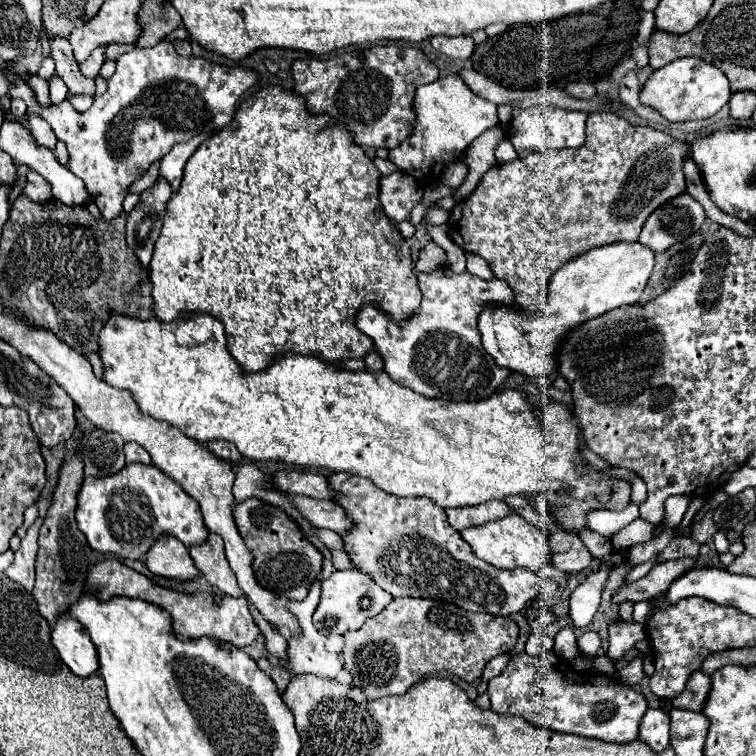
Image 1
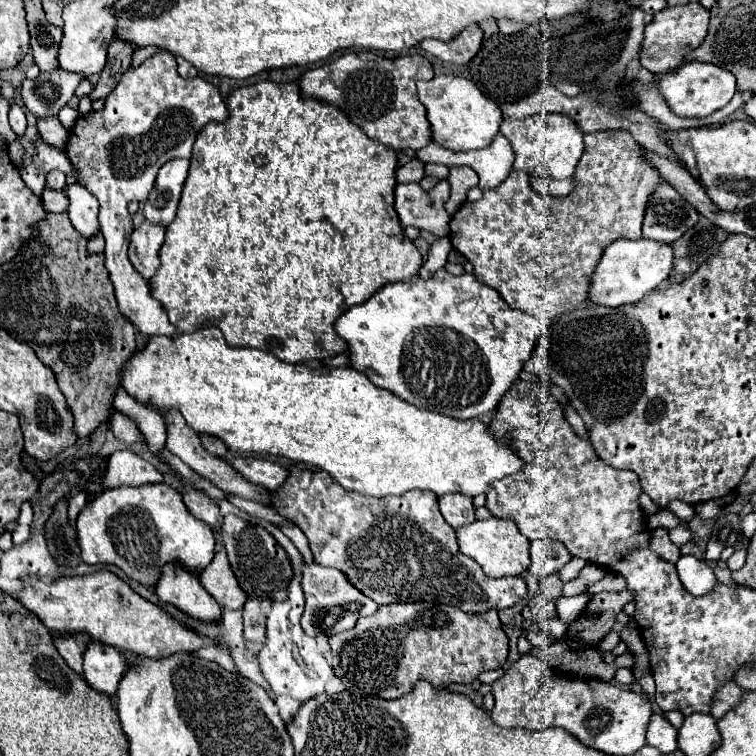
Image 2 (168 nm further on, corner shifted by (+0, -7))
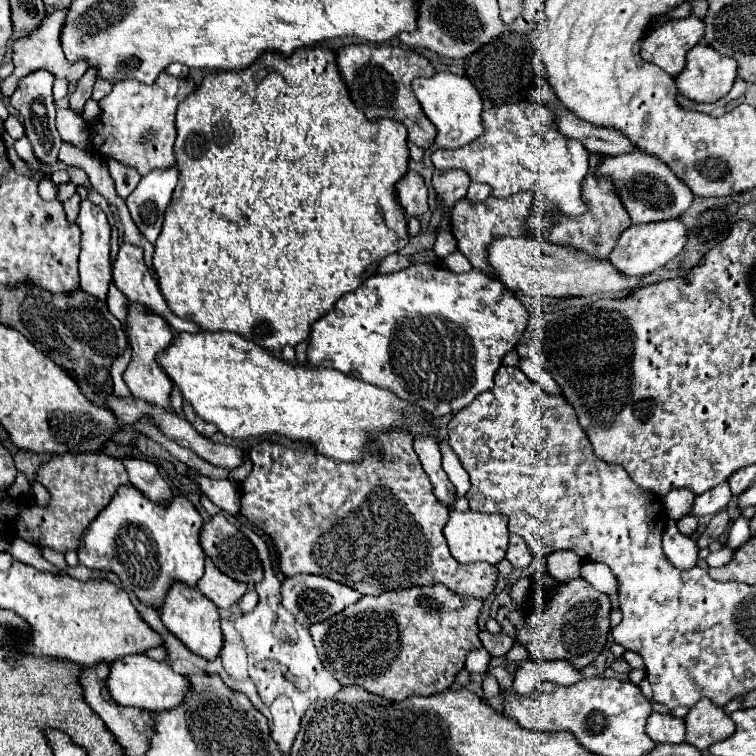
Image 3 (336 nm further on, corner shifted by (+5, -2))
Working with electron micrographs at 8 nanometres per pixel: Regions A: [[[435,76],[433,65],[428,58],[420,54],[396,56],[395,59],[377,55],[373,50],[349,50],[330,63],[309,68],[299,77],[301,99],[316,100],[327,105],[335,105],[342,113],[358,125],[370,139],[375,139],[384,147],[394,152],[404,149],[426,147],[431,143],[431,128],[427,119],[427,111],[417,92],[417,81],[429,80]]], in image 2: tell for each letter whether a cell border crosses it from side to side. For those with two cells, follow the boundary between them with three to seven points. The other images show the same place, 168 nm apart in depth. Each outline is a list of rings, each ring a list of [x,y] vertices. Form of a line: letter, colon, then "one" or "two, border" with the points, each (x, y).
A: one

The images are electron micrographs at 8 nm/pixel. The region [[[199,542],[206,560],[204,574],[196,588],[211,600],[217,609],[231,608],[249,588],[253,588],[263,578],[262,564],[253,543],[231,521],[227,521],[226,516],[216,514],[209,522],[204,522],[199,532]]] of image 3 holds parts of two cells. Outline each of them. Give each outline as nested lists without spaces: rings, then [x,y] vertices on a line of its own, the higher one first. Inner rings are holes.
[[[216,514],[209,522],[204,522],[199,532],[199,542],[206,558],[210,558],[215,563],[215,567],[226,576],[230,576],[232,580],[238,580],[253,588],[263,578],[262,564],[253,543],[231,521],[227,521],[226,516]]]
[[[206,558],[204,574],[197,583],[197,589],[207,597],[217,609],[231,608],[248,591],[248,584],[232,580],[226,576],[210,558]]]

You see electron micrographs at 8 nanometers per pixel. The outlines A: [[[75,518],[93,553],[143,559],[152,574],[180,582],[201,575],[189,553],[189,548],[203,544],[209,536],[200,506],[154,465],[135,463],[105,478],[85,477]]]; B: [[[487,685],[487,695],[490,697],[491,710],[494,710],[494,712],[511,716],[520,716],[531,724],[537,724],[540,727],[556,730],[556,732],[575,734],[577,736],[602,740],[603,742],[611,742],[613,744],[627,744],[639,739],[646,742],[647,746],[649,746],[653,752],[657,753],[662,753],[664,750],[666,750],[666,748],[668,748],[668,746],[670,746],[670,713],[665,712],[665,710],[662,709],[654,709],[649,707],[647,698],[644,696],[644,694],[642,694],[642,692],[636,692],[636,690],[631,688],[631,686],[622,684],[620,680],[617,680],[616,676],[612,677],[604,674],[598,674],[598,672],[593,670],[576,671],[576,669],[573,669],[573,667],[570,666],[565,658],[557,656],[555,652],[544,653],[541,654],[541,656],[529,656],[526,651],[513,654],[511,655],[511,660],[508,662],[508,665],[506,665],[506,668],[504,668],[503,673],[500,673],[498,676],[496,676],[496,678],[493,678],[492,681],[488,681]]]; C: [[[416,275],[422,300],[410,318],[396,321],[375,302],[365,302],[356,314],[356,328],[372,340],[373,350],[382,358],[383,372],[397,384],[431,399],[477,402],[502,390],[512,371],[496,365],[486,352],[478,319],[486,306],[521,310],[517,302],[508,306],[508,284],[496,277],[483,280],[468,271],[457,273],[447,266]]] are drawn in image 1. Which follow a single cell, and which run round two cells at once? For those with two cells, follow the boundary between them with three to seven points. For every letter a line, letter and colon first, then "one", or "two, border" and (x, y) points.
A: two, border (188, 549), (175, 537), (164, 534), (144, 555), (144, 559)
B: two, border (648, 706), (641, 717), (638, 727), (639, 738)
C: one

